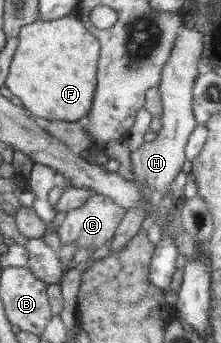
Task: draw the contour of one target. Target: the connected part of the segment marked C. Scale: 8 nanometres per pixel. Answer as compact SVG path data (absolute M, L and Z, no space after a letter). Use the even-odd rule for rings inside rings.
M94 193L80 208L68 211L55 231L63 245L75 242L79 249L99 249L114 236L125 211L106 196Z

